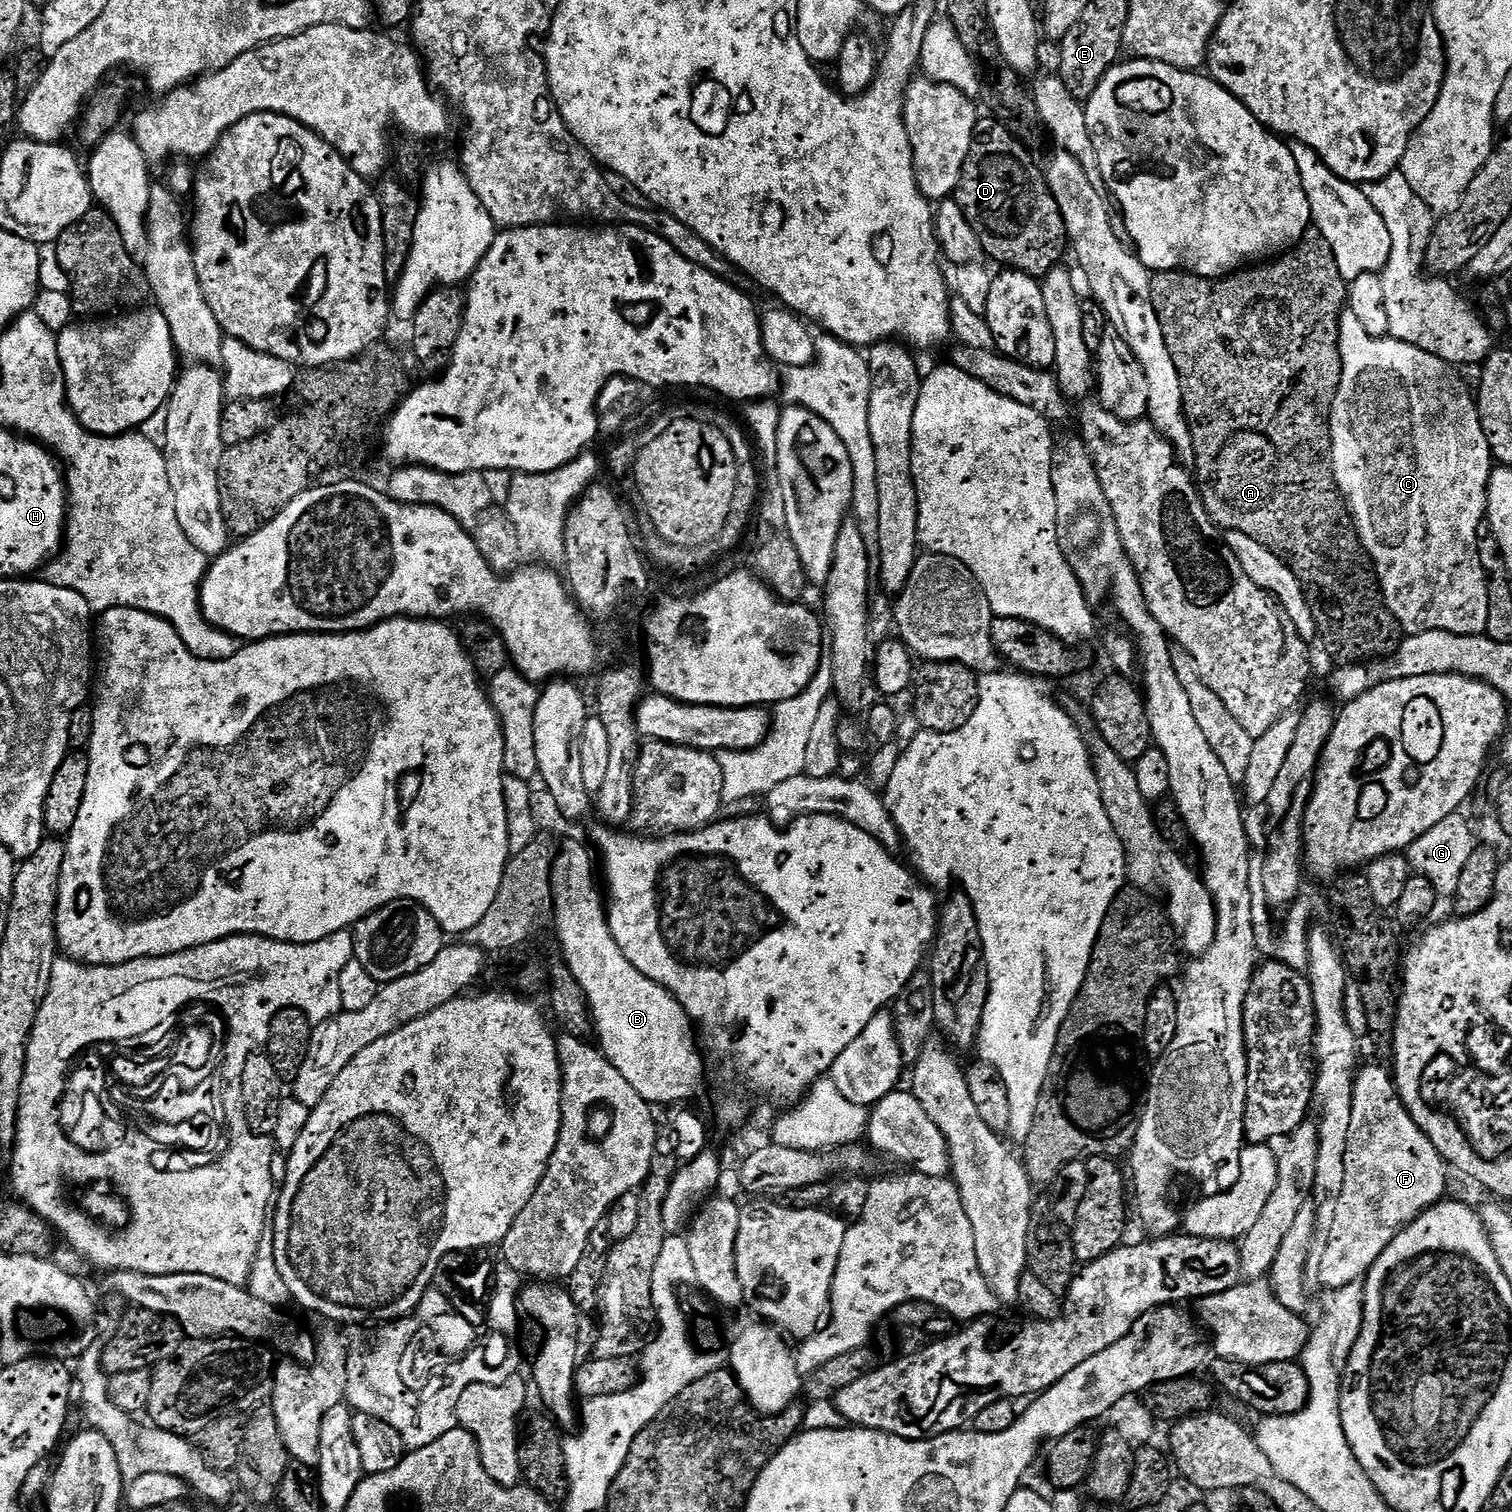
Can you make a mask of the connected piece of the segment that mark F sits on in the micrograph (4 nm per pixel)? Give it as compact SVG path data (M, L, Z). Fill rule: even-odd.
M1368 1064L1355 1073L1352 1106L1344 1160L1344 1184L1336 1204L1328 1248L1320 1265L1319 1285L1328 1287L1328 1290L1340 1289L1363 1279L1397 1233L1426 1209L1439 1203L1447 1193L1448 1166L1403 1106L1387 1067L1384 1069Z

